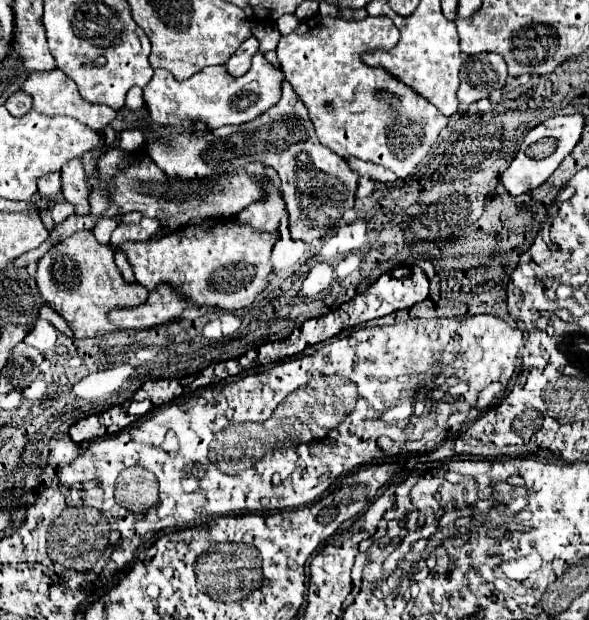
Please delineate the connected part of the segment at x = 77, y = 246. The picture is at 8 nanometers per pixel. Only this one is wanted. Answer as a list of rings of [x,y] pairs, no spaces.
[[[78,231],[70,239],[54,245],[38,261],[36,283],[46,303],[62,317],[68,317],[74,337],[98,337],[116,331],[108,323],[106,313],[114,307],[134,307],[148,299],[148,289],[144,285],[124,281],[114,263],[114,251],[108,245],[100,245],[92,231]]]

